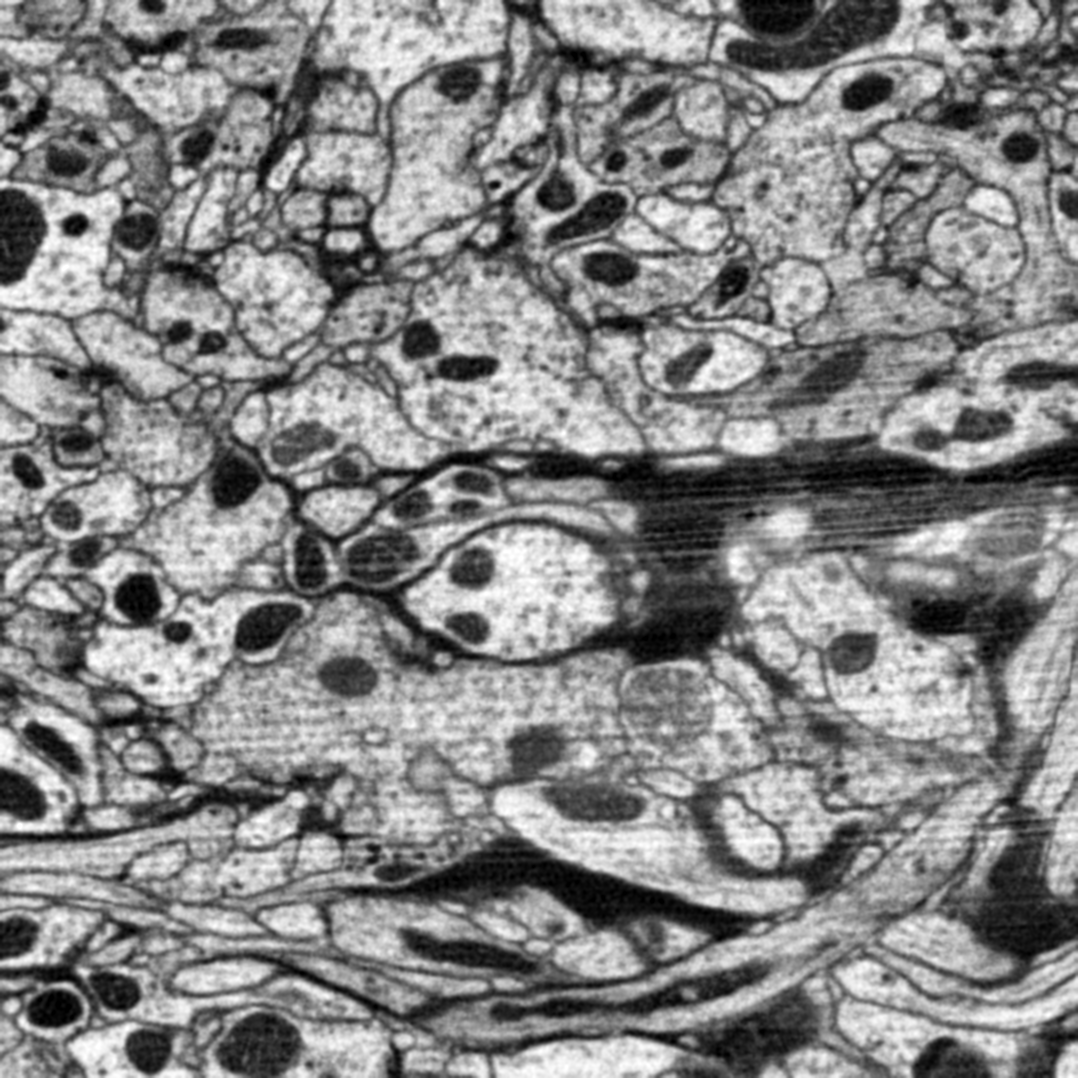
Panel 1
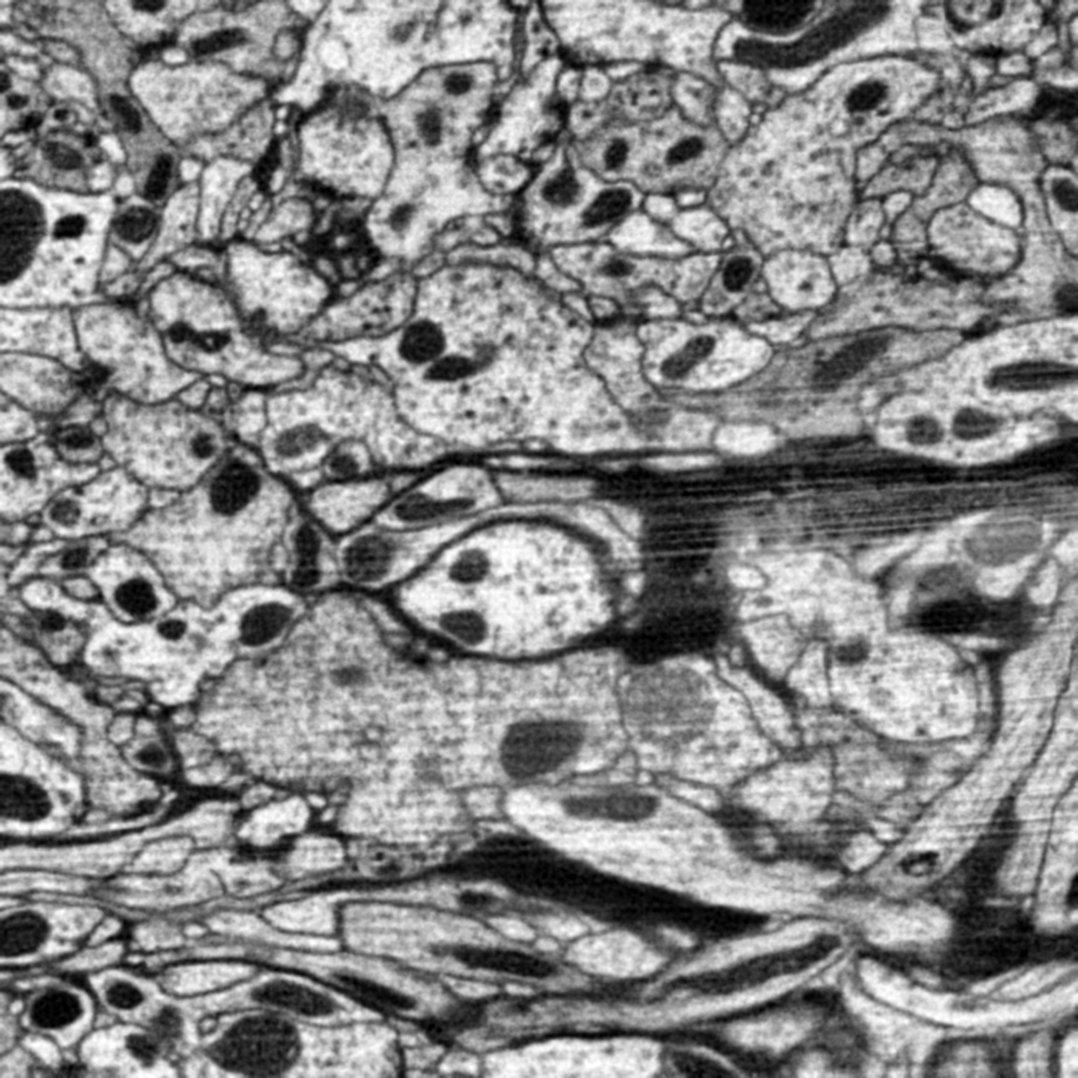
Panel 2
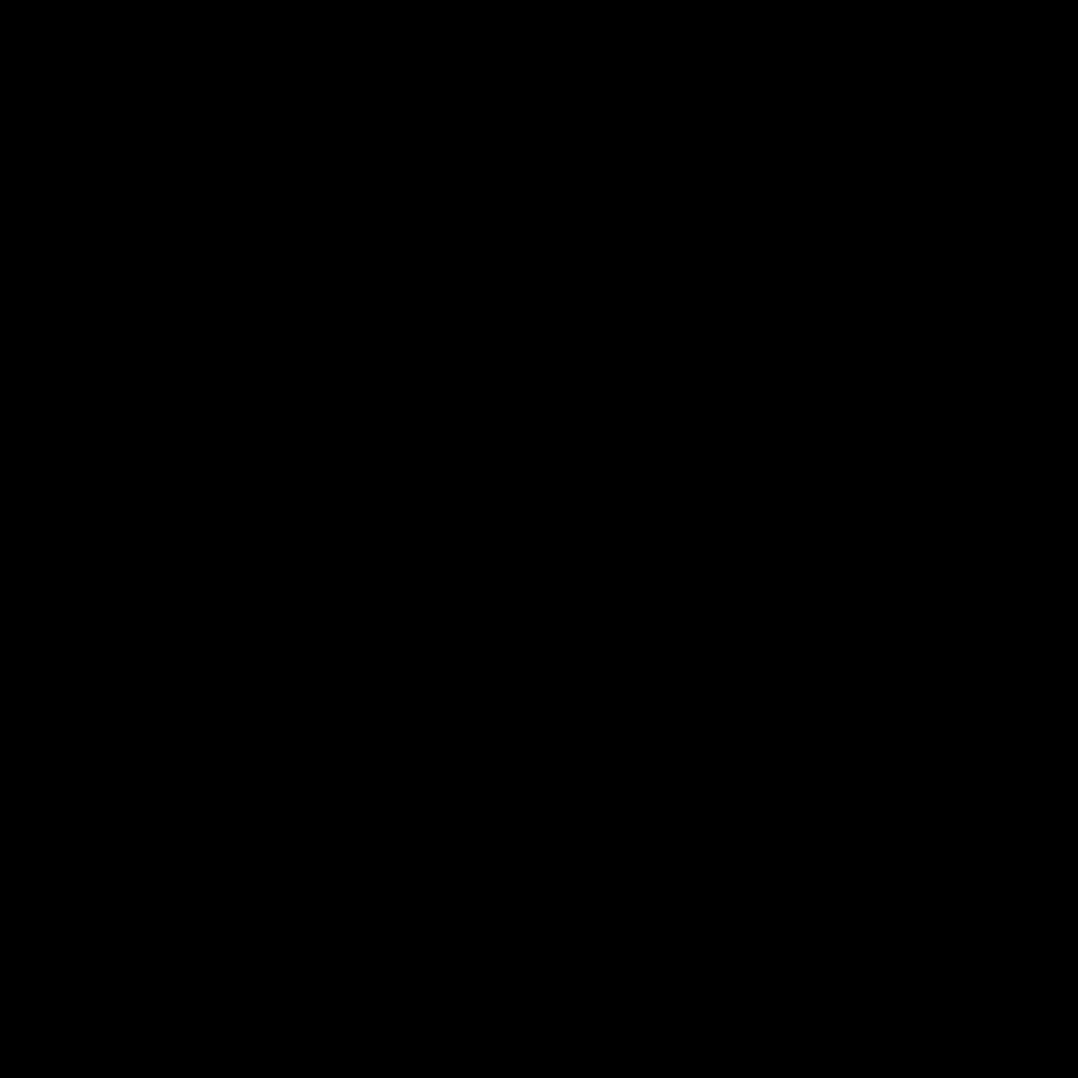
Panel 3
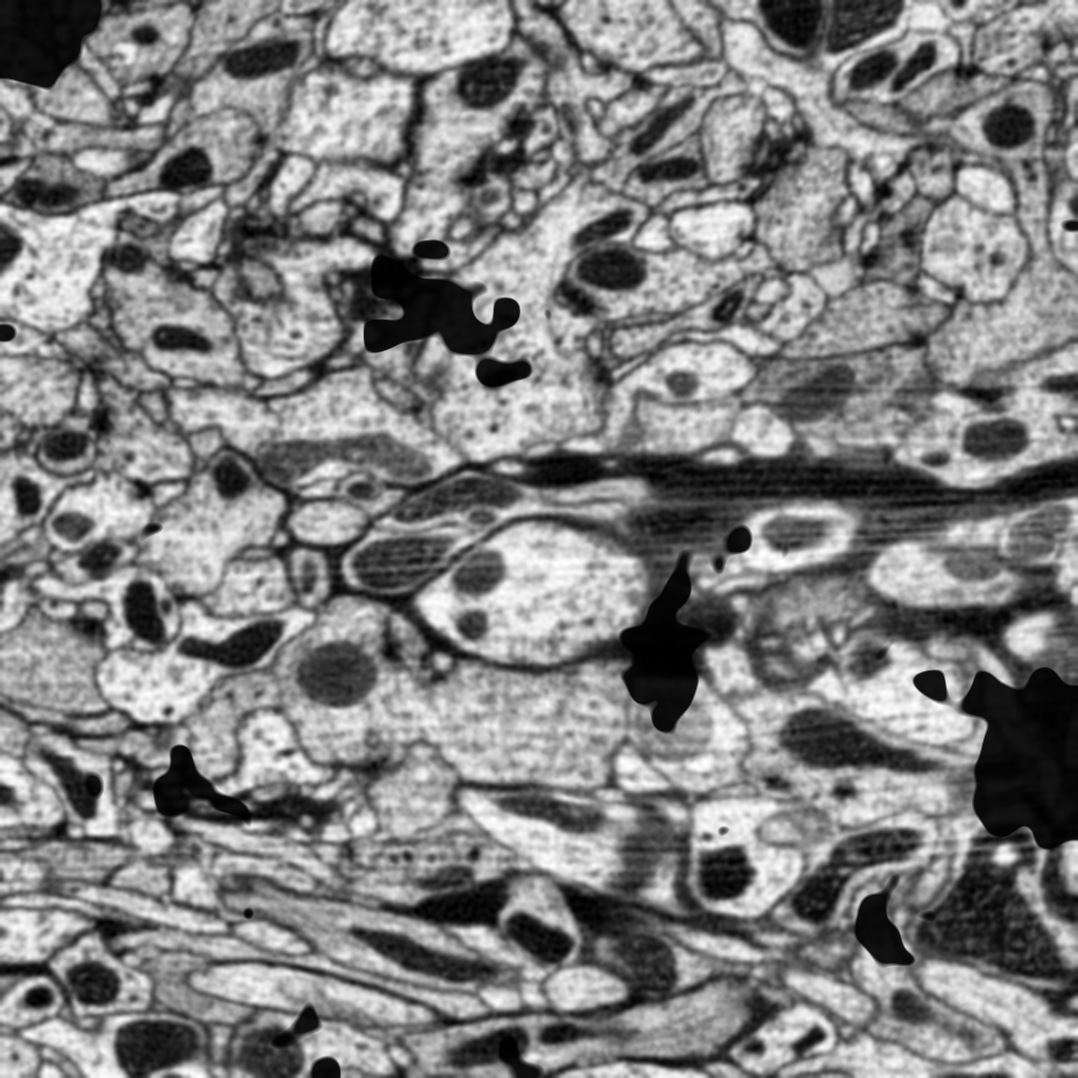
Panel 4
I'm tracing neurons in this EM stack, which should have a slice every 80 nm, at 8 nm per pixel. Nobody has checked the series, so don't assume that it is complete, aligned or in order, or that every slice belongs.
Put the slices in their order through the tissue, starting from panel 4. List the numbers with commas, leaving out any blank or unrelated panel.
4, 1, 2

